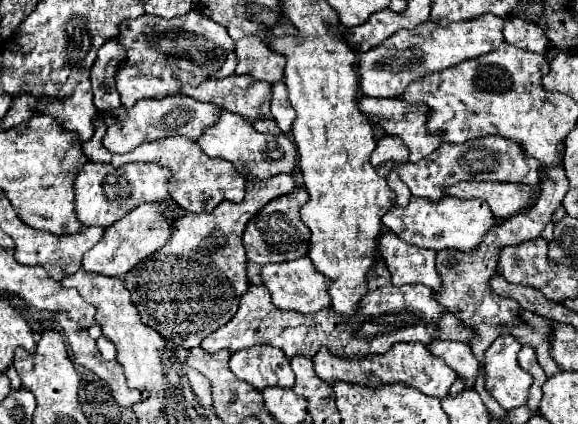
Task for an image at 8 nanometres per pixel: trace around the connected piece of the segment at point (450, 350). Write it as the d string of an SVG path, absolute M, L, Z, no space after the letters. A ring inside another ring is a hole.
M433 340L429 344L429 350L431 350L431 354L443 358L447 366L453 366L457 376L461 380L465 380L467 390L475 386L475 380L479 374L479 362L473 356L469 344L449 342L449 340Z

